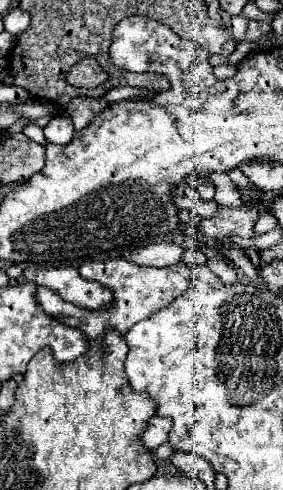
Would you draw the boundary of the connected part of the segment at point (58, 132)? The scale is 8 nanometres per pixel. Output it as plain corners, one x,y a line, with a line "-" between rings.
59,115
55,119
51,119
51,123
43,129
45,133
45,139
49,143
57,143
57,145
67,145
71,139
73,139
73,121
65,115

